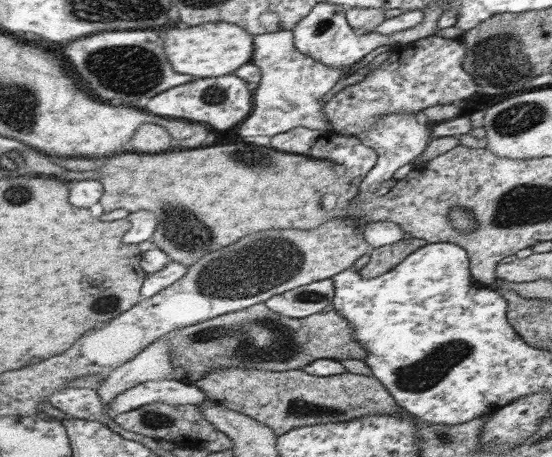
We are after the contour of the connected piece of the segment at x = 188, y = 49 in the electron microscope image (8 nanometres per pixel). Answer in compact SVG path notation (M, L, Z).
M215 22L211 26L195 28L173 28L165 34L166 52L175 70L197 78L221 78L237 74L243 66L253 63L257 48L255 39L257 35L231 22Z

